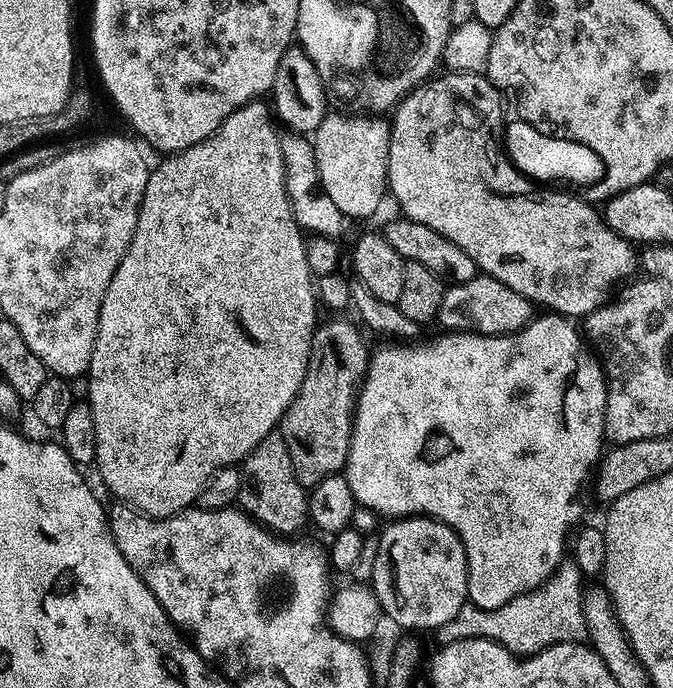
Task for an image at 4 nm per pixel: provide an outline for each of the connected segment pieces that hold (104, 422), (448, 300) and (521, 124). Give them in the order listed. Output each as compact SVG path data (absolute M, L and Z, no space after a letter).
M257 98L230 114L213 136L190 146L185 152L169 155L160 165L148 173L146 190L140 203L136 233L118 266L106 298L102 298L102 310L98 318L98 334L94 342L94 354L90 358L88 399L86 403L94 414L96 435L96 462L104 484L116 495L117 501L130 504L148 516L174 516L196 504L202 486L210 474L219 468L239 465L266 438L277 431L284 411L298 394L302 378L308 369L312 353L312 335L318 327L316 308L318 301L314 287L314 275L307 264L306 236L292 213L290 198L286 194L284 163L282 162L281 133L276 133L274 112L263 99Z
M478 274L470 282L445 287L442 306L436 314L435 323L441 324L444 327L441 329L448 332L478 332L481 336L505 336L508 332L517 332L529 320L533 319L533 316L534 305L532 301L526 299L522 294L518 294L518 290L510 290L510 286L498 282L492 276Z
M519 118L509 119L505 123L504 148L512 164L524 176L537 182L564 180L586 188L599 183L605 174L605 164L602 162L601 156L584 143L556 139Z

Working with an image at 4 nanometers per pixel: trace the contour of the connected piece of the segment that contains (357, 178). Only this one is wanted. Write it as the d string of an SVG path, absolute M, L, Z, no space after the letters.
M329 114L311 137L320 184L346 218L364 220L380 208L388 187L389 121L372 114Z

